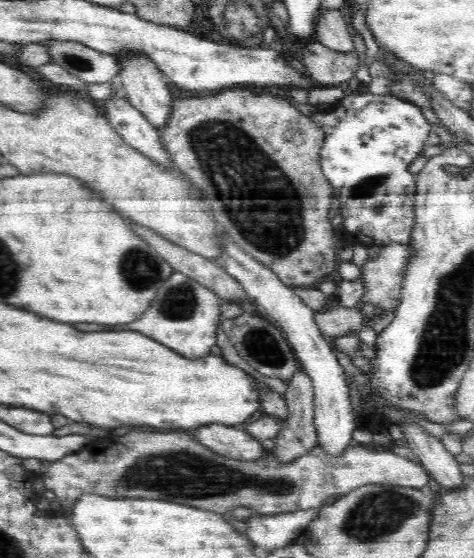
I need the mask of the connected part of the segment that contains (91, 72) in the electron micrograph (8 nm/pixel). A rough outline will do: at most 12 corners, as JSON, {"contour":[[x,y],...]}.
{"contour":[[47,41],[51,63],[85,83],[117,81],[114,56],[78,41]]}

